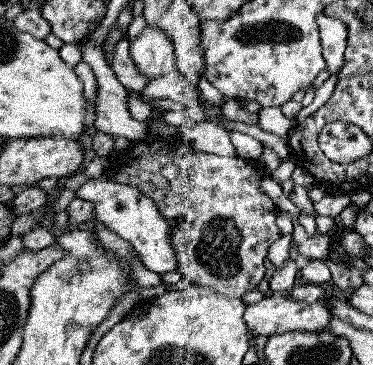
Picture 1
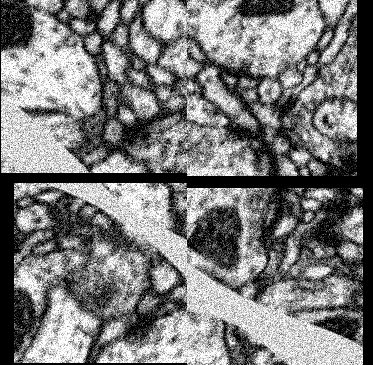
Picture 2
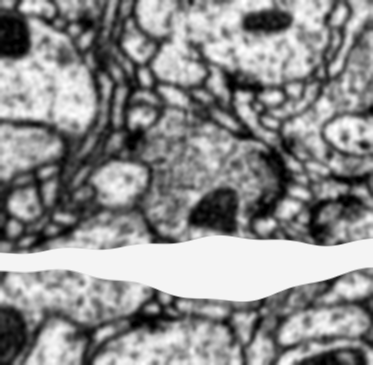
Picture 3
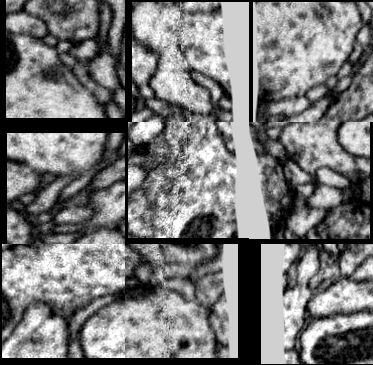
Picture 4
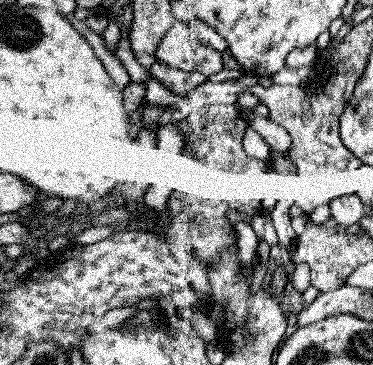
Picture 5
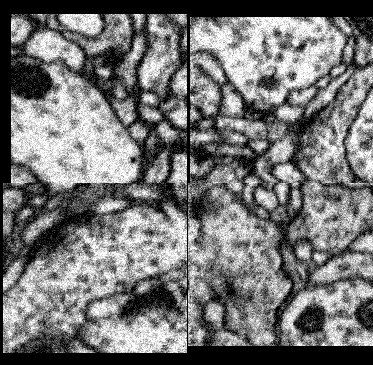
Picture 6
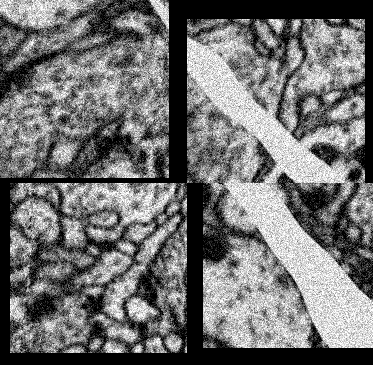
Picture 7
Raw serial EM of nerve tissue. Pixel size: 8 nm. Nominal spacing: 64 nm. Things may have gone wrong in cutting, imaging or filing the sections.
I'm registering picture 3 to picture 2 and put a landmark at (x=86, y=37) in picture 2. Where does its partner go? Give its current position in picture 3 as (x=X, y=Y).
(x=76, y=43)

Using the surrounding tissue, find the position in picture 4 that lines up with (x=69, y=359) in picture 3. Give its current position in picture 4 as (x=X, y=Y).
(x=57, y=332)

